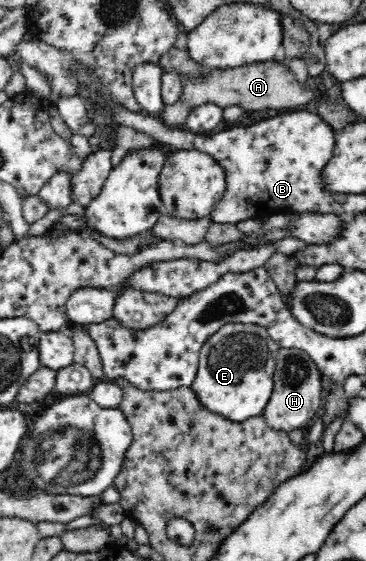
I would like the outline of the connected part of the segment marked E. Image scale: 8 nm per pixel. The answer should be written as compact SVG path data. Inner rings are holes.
M228 323L203 343L191 388L204 407L226 419L240 423L261 415L274 389L275 359L280 348L260 326Z

